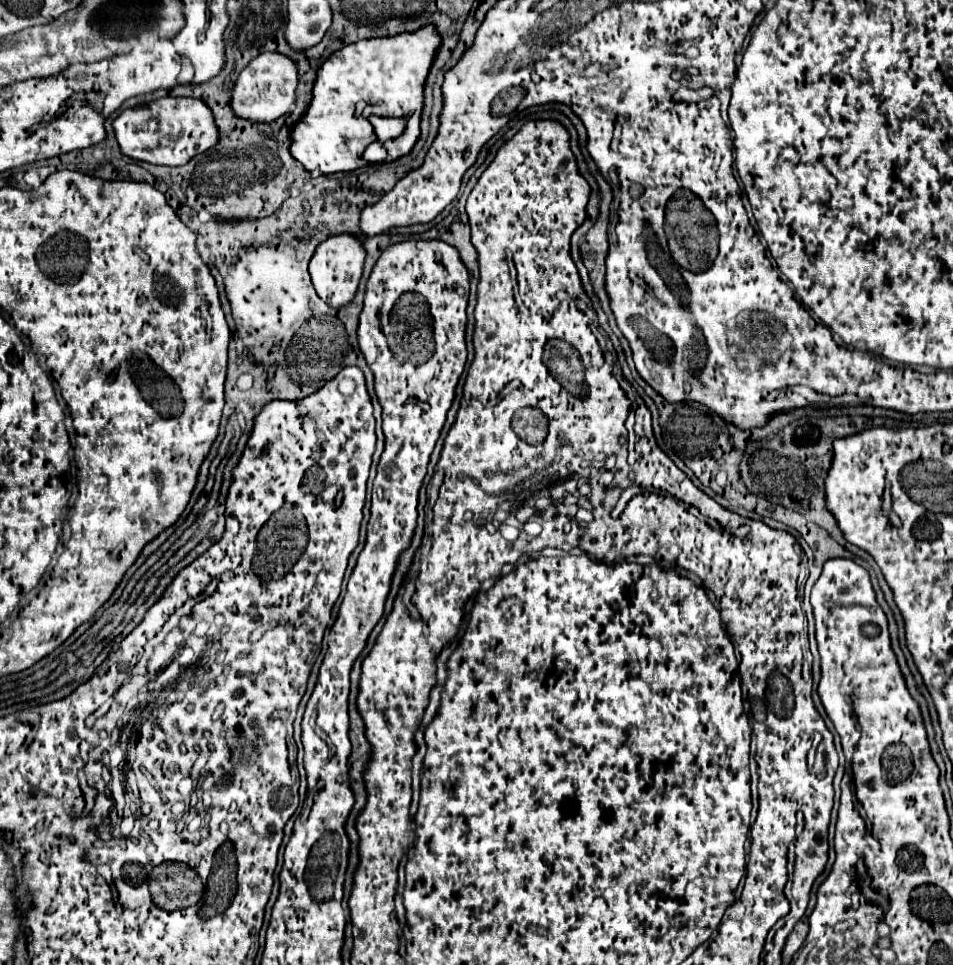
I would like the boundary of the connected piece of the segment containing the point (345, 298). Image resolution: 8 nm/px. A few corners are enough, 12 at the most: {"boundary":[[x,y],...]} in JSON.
{"boundary":[[349,234],[321,242],[309,272],[329,306],[353,300],[365,261]]}

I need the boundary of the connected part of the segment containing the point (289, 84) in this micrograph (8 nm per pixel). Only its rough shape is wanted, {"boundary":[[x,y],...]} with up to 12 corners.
{"boundary":[[263,52],[239,72],[231,110],[275,122],[293,106],[295,64]]}

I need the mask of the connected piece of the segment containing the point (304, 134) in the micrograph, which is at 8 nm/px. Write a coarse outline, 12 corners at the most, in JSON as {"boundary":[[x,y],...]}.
{"boundary":[[425,26],[361,40],[317,70],[291,156],[321,174],[365,166],[369,114],[409,114],[419,138],[441,38]]}

